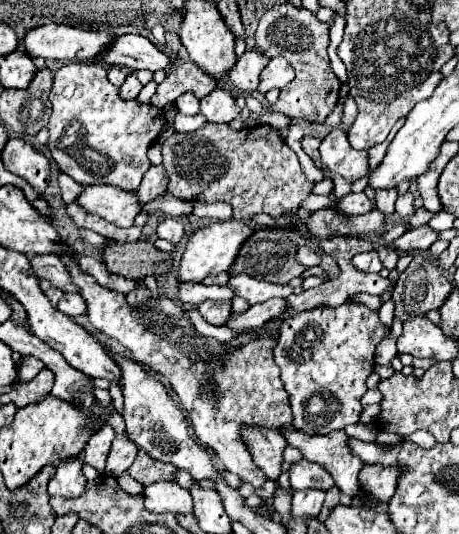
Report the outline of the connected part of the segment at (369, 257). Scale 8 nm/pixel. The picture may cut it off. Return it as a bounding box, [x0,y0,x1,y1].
[353,251,383,273]

